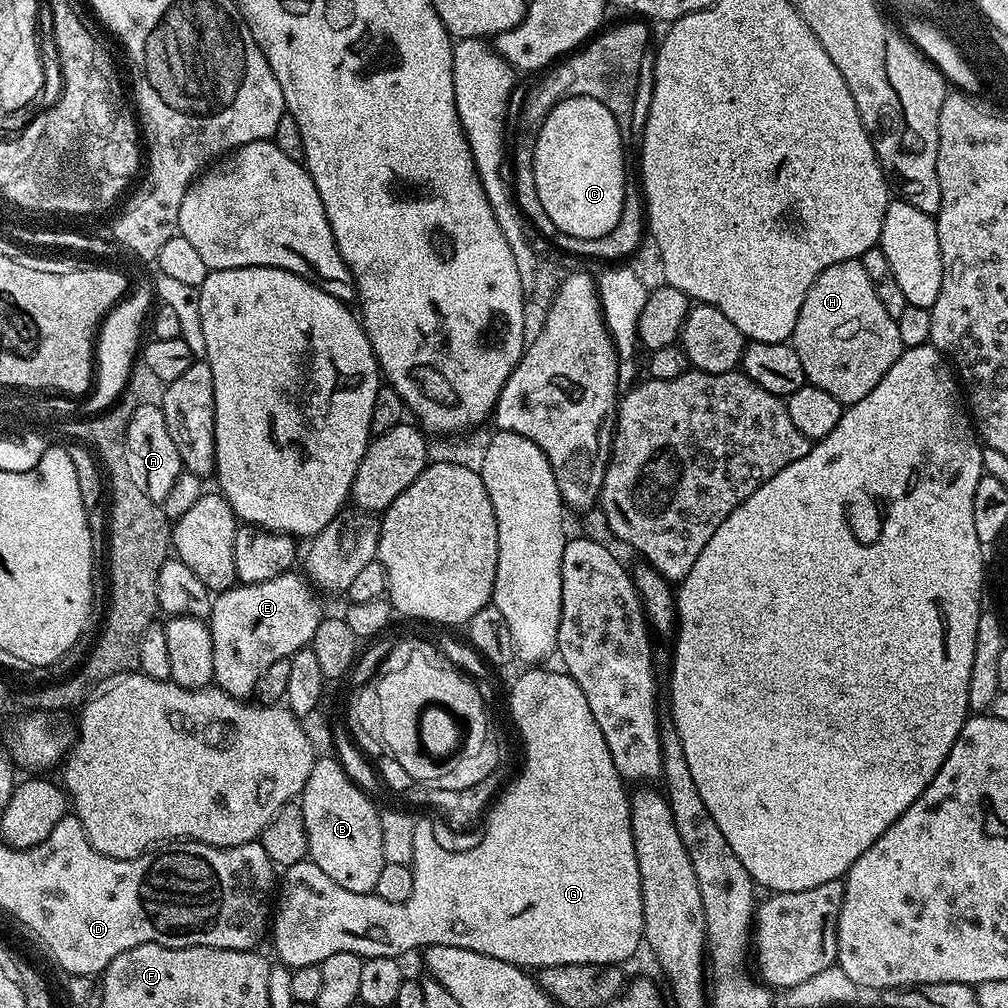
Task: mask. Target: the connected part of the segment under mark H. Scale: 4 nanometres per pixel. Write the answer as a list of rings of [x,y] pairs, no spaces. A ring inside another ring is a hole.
[[[860,260],[838,262],[818,274],[814,286],[810,286],[806,294],[806,302],[802,302],[802,310],[798,310],[798,322],[794,322],[790,343],[802,361],[805,381],[838,398],[841,406],[866,398],[866,394],[870,394],[870,390],[874,390],[882,378],[886,378],[886,370],[898,362],[905,350],[902,338],[898,335],[896,320],[886,314],[874,290],[874,282],[870,282]]]

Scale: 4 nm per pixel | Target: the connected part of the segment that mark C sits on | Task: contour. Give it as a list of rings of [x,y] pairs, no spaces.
[[[571,96],[550,110],[546,122],[536,135],[534,146],[534,186],[538,186],[538,202],[542,202],[542,210],[546,210],[546,218],[554,222],[559,235],[573,236],[576,239],[602,238],[618,225],[622,217],[624,196],[624,144],[625,137],[620,135],[620,127],[598,102],[589,96]]]

